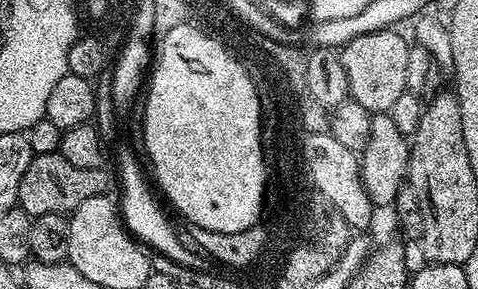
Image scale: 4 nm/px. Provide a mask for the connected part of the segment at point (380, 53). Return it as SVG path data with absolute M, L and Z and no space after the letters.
M395 28L370 31L369 34L358 35L339 50L342 67L346 69L351 100L368 109L370 114L391 111L398 95L402 95L408 89L406 59L410 41L396 32L400 31Z

